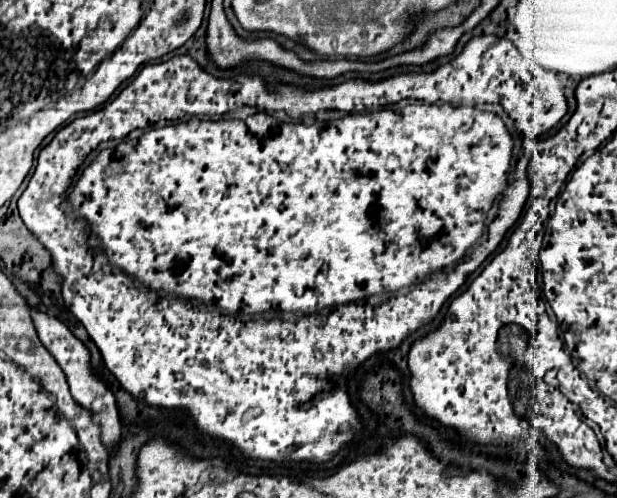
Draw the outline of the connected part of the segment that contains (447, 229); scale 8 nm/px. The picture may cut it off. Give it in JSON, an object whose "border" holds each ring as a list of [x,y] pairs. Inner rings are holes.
{"border":[[[481,35],[481,37],[473,37],[473,39],[471,39],[471,41],[469,41],[469,43],[467,43],[467,45],[465,45],[465,49],[463,49],[463,51],[461,51],[461,55],[459,55],[459,57],[457,57],[457,59],[453,59],[453,61],[451,61],[451,63],[447,63],[447,65],[443,65],[443,67],[439,67],[439,69],[437,69],[437,71],[433,71],[433,73],[425,73],[425,74],[399,74],[399,75],[397,75],[397,76],[393,76],[393,77],[390,77],[390,78],[387,78],[387,79],[384,79],[384,80],[380,80],[380,81],[379,81],[379,83],[369,83],[369,81],[361,81],[361,79],[351,79],[351,81],[345,81],[345,83],[341,83],[341,85],[337,85],[337,87],[325,87],[325,89],[319,89],[319,91],[303,91],[303,89],[295,89],[295,87],[287,87],[287,85],[283,85],[283,87],[281,87],[281,89],[279,89],[279,91],[277,91],[277,93],[269,93],[269,91],[267,91],[267,87],[265,87],[265,83],[263,83],[263,79],[259,79],[259,77],[245,77],[245,79],[243,79],[243,81],[237,81],[237,79],[215,79],[215,77],[213,77],[213,75],[209,75],[209,73],[207,73],[207,71],[205,71],[205,69],[201,69],[201,67],[199,67],[199,65],[195,65],[195,61],[193,61],[193,59],[191,59],[191,57],[189,57],[189,55],[177,55],[177,57],[173,57],[173,59],[169,59],[169,61],[165,61],[165,62],[161,62],[161,63],[157,63],[157,64],[149,64],[149,65],[145,65],[145,67],[143,67],[143,69],[141,69],[141,71],[139,71],[139,75],[137,75],[137,77],[135,77],[135,79],[133,79],[133,81],[131,81],[131,83],[129,83],[129,85],[127,85],[127,87],[125,87],[125,89],[123,89],[123,91],[121,91],[121,93],[119,93],[119,97],[117,97],[117,99],[115,99],[115,101],[111,101],[111,105],[109,105],[109,103],[107,103],[107,105],[105,105],[105,107],[103,107],[103,109],[99,109],[99,111],[95,111],[95,113],[89,113],[89,115],[85,115],[85,117],[77,117],[77,119],[75,119],[75,121],[71,121],[71,123],[69,123],[69,125],[65,125],[65,127],[63,127],[63,129],[61,129],[61,131],[59,131],[59,133],[57,133],[57,135],[55,135],[55,137],[53,137],[53,141],[51,141],[51,143],[49,143],[49,145],[47,145],[47,147],[45,147],[45,149],[43,149],[43,151],[41,151],[41,153],[39,153],[39,159],[37,159],[37,167],[35,167],[35,173],[33,173],[33,175],[31,175],[31,179],[29,179],[29,185],[27,185],[27,187],[25,187],[25,191],[23,191],[23,195],[21,195],[21,197],[19,197],[19,213],[21,213],[21,219],[23,219],[23,223],[25,223],[25,225],[27,225],[27,227],[29,227],[29,231],[33,231],[33,235],[35,235],[35,237],[37,237],[37,239],[39,239],[39,241],[41,241],[41,243],[43,243],[43,245],[45,245],[45,247],[47,247],[47,249],[49,249],[49,251],[53,251],[53,253],[51,253],[51,257],[53,257],[53,267],[55,267],[55,271],[57,271],[57,273],[59,273],[59,275],[61,275],[61,277],[63,277],[63,299],[65,299],[65,305],[67,305],[67,309],[69,309],[69,311],[71,311],[71,313],[73,313],[73,315],[75,315],[75,317],[77,317],[77,319],[79,319],[79,321],[81,321],[81,323],[83,323],[83,325],[85,325],[85,329],[87,329],[87,333],[89,333],[89,337],[91,337],[91,339],[93,339],[93,341],[95,341],[95,345],[97,345],[97,347],[99,347],[99,351],[101,351],[101,355],[103,355],[103,361],[105,361],[105,365],[107,365],[107,369],[109,369],[109,371],[111,371],[111,373],[113,373],[113,375],[115,375],[115,377],[117,377],[117,381],[119,381],[119,383],[121,383],[121,387],[123,387],[123,389],[125,389],[125,391],[129,391],[129,393],[131,393],[131,395],[133,395],[133,397],[135,397],[135,399],[139,399],[139,401],[145,401],[145,403],[151,403],[151,405],[157,405],[157,407],[171,407],[171,409],[185,409],[185,411],[189,411],[189,415],[191,415],[191,417],[193,417],[193,419],[195,419],[195,423],[197,423],[197,425],[199,425],[199,429],[201,429],[201,431],[203,431],[203,433],[207,433],[207,435],[217,435],[217,437],[223,437],[223,439],[227,439],[227,441],[231,441],[231,443],[233,443],[233,445],[237,445],[237,447],[239,447],[239,449],[241,449],[241,451],[243,451],[243,453],[245,453],[245,455],[249,455],[249,457],[255,457],[255,459],[269,459],[269,461],[313,461],[313,463],[323,463],[323,461],[329,461],[329,459],[331,459],[331,457],[333,457],[333,455],[335,455],[335,453],[337,453],[337,451],[339,451],[339,449],[341,449],[341,447],[343,447],[343,445],[345,445],[345,443],[349,443],[349,441],[353,441],[353,439],[355,439],[355,435],[357,435],[357,433],[359,433],[359,429],[361,429],[361,421],[359,421],[359,415],[357,415],[357,411],[355,411],[355,407],[353,407],[353,405],[351,405],[351,401],[349,401],[349,395],[347,395],[347,391],[345,391],[345,387],[335,387],[335,383],[333,383],[333,379],[335,379],[335,377],[345,377],[345,375],[349,375],[349,373],[353,373],[353,371],[355,371],[355,367],[357,367],[357,365],[359,365],[359,363],[363,363],[363,361],[365,361],[365,359],[367,359],[367,357],[371,357],[371,355],[373,355],[373,353],[377,353],[377,351],[385,351],[385,349],[393,349],[393,347],[399,347],[399,345],[401,345],[401,341],[403,341],[403,339],[405,339],[405,337],[407,337],[407,335],[409,335],[409,333],[413,333],[413,331],[417,331],[417,329],[419,329],[419,327],[421,327],[421,325],[425,325],[425,323],[429,323],[429,321],[431,321],[431,319],[433,319],[433,317],[435,317],[435,315],[437,315],[437,313],[439,313],[439,309],[441,309],[441,305],[443,305],[443,303],[445,303],[445,301],[447,301],[447,299],[449,299],[449,297],[451,297],[451,295],[453,295],[453,293],[455,293],[455,291],[457,291],[457,289],[459,289],[459,287],[461,287],[461,285],[463,285],[463,283],[465,283],[465,279],[467,279],[467,275],[470,275],[470,274],[471,274],[471,273],[473,273],[473,272],[474,272],[474,271],[475,271],[475,269],[477,269],[477,267],[479,267],[479,265],[481,265],[481,264],[482,264],[482,263],[483,263],[483,262],[484,262],[484,261],[485,261],[485,260],[486,260],[486,258],[487,258],[487,257],[488,257],[488,256],[489,256],[489,255],[490,255],[490,254],[491,254],[491,253],[492,253],[492,252],[493,252],[493,251],[494,251],[494,250],[495,250],[495,249],[496,249],[496,248],[497,248],[497,247],[498,247],[498,246],[499,246],[499,244],[500,244],[500,243],[501,243],[501,242],[502,242],[502,240],[503,240],[503,237],[504,237],[504,238],[505,238],[505,235],[506,235],[506,232],[507,232],[507,230],[509,230],[509,229],[510,229],[510,228],[512,228],[512,227],[513,227],[513,226],[514,226],[514,224],[515,224],[515,223],[516,223],[516,222],[517,222],[517,220],[518,220],[518,218],[519,218],[519,217],[521,217],[521,215],[522,215],[522,212],[523,212],[523,207],[525,207],[525,201],[527,201],[527,197],[529,197],[529,179],[528,179],[528,176],[527,176],[527,165],[528,165],[528,162],[529,162],[529,160],[528,160],[528,158],[527,158],[527,156],[524,156],[524,151],[522,151],[522,152],[521,152],[521,153],[520,153],[520,154],[519,154],[519,157],[518,157],[518,160],[517,160],[517,163],[516,163],[516,166],[515,166],[515,169],[514,169],[514,171],[513,171],[513,173],[512,173],[512,177],[511,177],[511,181],[510,181],[510,183],[509,183],[509,185],[508,185],[508,187],[505,187],[505,185],[507,185],[507,181],[505,181],[505,179],[507,179],[507,175],[509,175],[509,161],[511,161],[511,151],[513,151],[513,137],[511,137],[511,133],[509,133],[509,131],[507,131],[507,127],[505,127],[505,123],[503,123],[503,121],[501,121],[501,119],[499,119],[499,117],[497,117],[497,115],[493,115],[493,113],[487,113],[487,111],[479,111],[479,109],[473,109],[473,106],[476,106],[476,105],[485,105],[485,103],[501,103],[501,107],[503,107],[503,109],[505,109],[505,113],[507,113],[507,115],[509,115],[509,117],[511,117],[511,119],[513,119],[513,123],[515,123],[515,129],[517,129],[517,131],[519,131],[519,133],[521,133],[521,137],[523,137],[523,139],[537,139],[537,137],[541,137],[541,135],[543,135],[543,133],[547,133],[547,131],[549,131],[549,129],[553,129],[553,127],[555,127],[555,125],[557,125],[557,123],[559,123],[559,121],[561,121],[561,117],[563,117],[563,115],[565,115],[565,113],[567,113],[567,101],[565,101],[565,95],[563,95],[563,91],[561,91],[561,87],[559,87],[559,81],[557,81],[557,77],[555,77],[555,73],[551,73],[551,71],[545,71],[545,69],[543,69],[543,67],[539,67],[539,65],[535,65],[535,63],[527,63],[527,61],[525,61],[525,57],[523,57],[523,55],[521,55],[521,53],[519,53],[519,51],[517,51],[517,49],[515,49],[515,45],[513,45],[513,43],[511,43],[511,41],[507,41],[507,39],[503,39],[503,37],[495,37],[495,35]],[[401,99],[413,99],[413,100],[418,100],[418,101],[423,101],[423,103],[413,103],[413,111],[409,111],[409,113],[397,113],[397,111],[381,111],[381,113],[350,113],[350,112],[351,112],[351,111],[358,111],[358,112],[362,112],[362,111],[373,111],[373,109],[381,109],[381,107],[387,107],[387,105],[393,105],[393,103],[399,103],[399,101],[401,101]],[[245,105],[251,105],[251,107],[255,107],[255,108],[256,108],[256,109],[257,109],[257,112],[265,112],[265,113],[257,113],[257,115],[251,115],[251,117],[247,117],[247,119],[245,119],[245,121],[239,121],[239,119],[229,119],[229,121],[215,121],[215,123],[213,123],[213,121],[197,121],[197,119],[193,119],[193,121],[187,121],[187,123],[179,123],[179,125],[169,125],[169,127],[163,127],[163,129],[153,129],[153,131],[147,131],[147,133],[143,133],[143,135],[141,135],[141,137],[139,137],[139,139],[133,139],[133,141],[121,141],[121,143],[119,143],[119,145],[117,145],[117,147],[115,147],[115,149],[113,149],[113,151],[109,151],[109,149],[105,149],[105,151],[101,151],[101,153],[99,153],[99,155],[97,155],[97,157],[95,157],[95,161],[91,161],[91,165],[87,165],[87,169],[85,169],[85,171],[83,171],[83,173],[81,173],[81,177],[79,177],[79,181],[77,181],[77,183],[75,183],[75,187],[73,187],[73,193],[71,193],[71,195],[69,195],[69,203],[71,203],[71,205],[73,205],[73,209],[75,209],[75,211],[79,211],[79,215],[81,215],[81,217],[83,217],[83,219],[85,219],[85,221],[87,221],[87,223],[89,223],[89,227],[88,227],[88,226],[87,226],[87,225],[86,225],[86,224],[85,224],[85,223],[84,223],[84,222],[83,222],[83,221],[81,221],[81,220],[80,220],[80,219],[76,219],[76,218],[73,218],[73,217],[69,217],[69,215],[65,215],[65,211],[66,211],[66,207],[67,207],[67,204],[66,204],[66,201],[65,201],[65,197],[66,197],[66,192],[67,192],[67,191],[69,191],[69,188],[70,188],[70,187],[71,187],[71,186],[72,186],[72,183],[73,183],[73,177],[75,177],[75,175],[76,175],[76,173],[77,173],[77,170],[78,170],[78,169],[79,169],[79,167],[81,167],[81,163],[83,163],[83,161],[85,161],[85,159],[87,159],[87,155],[89,155],[89,153],[91,153],[91,151],[93,151],[93,149],[97,149],[97,145],[99,145],[99,143],[101,143],[101,141],[111,141],[111,140],[114,140],[114,139],[116,139],[116,140],[121,140],[121,139],[122,139],[122,140],[123,140],[123,139],[125,139],[125,138],[127,138],[127,137],[128,137],[128,135],[129,135],[129,133],[131,133],[131,131],[133,131],[133,129],[145,129],[145,128],[147,128],[147,127],[149,127],[149,125],[153,125],[153,123],[157,123],[157,121],[159,121],[159,119],[163,119],[163,121],[185,121],[185,119],[189,119],[189,117],[191,117],[191,115],[207,115],[207,117],[209,117],[209,115],[225,115],[225,113],[231,113],[231,111],[237,111],[237,109],[239,109],[239,107],[245,107]],[[276,111],[285,111],[285,113],[287,113],[287,115],[288,115],[288,116],[289,116],[289,117],[290,117],[290,118],[291,118],[291,119],[294,119],[294,120],[295,120],[295,121],[302,121],[302,120],[304,120],[304,119],[305,119],[305,118],[307,118],[307,117],[315,117],[315,116],[316,116],[316,115],[317,115],[317,113],[319,113],[319,111],[344,111],[344,112],[346,112],[346,113],[349,113],[349,115],[345,115],[345,117],[343,117],[343,119],[337,119],[337,121],[333,121],[333,123],[331,123],[331,125],[325,125],[325,123],[319,123],[319,121],[315,121],[315,119],[309,119],[309,121],[303,121],[303,123],[285,123],[285,125],[283,125],[283,123],[279,123],[279,121],[277,121],[277,119],[275,119],[275,117],[271,117],[271,115],[267,115],[267,113],[270,113],[270,114],[272,114],[272,113],[274,113],[274,112],[276,112]],[[497,197],[499,197],[499,199],[498,199],[498,201],[499,201],[499,203],[498,203],[498,211],[497,211],[497,214],[496,214],[496,216],[495,216],[495,217],[494,217],[494,218],[493,218],[493,220],[492,220],[492,221],[493,221],[493,222],[491,222],[491,223],[490,223],[490,224],[489,224],[489,225],[488,225],[488,226],[487,226],[487,234],[486,234],[486,238],[485,238],[485,239],[484,239],[484,238],[483,238],[483,240],[480,240],[480,241],[479,241],[479,242],[478,242],[478,243],[477,243],[477,239],[481,239],[481,235],[483,235],[483,231],[485,231],[485,223],[487,223],[487,211],[489,211],[489,209],[491,209],[491,205],[493,205],[493,201],[495,201],[495,199],[497,199]],[[91,233],[93,233],[93,235],[97,235],[97,239],[99,239],[99,243],[101,243],[101,249],[103,249],[103,253],[105,253],[105,257],[107,257],[107,261],[109,261],[109,263],[105,263],[105,265],[103,265],[103,267],[101,267],[101,269],[99,269],[99,271],[91,271],[91,269],[93,269],[93,263],[95,263],[95,257],[93,257],[93,253],[95,253],[95,247],[93,247],[93,245],[91,245]],[[269,311],[281,311],[281,313],[297,313],[297,311],[299,311],[299,313],[303,313],[303,315],[307,315],[307,317],[305,317],[305,319],[307,319],[307,321],[305,321],[305,323],[281,323],[281,319],[279,319],[279,317],[273,317],[273,319],[267,319],[267,317],[263,317],[263,315],[261,315],[261,313],[269,313]]]}

